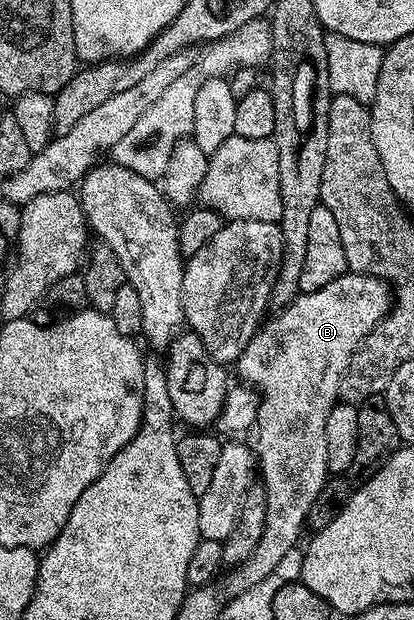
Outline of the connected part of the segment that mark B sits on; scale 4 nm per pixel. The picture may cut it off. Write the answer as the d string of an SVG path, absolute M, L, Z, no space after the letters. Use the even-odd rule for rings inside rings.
M348 273L337 277L337 281L329 281L325 289L304 291L296 295L288 307L278 308L274 312L275 316L272 314L256 331L249 345L245 345L237 360L238 378L244 384L253 385L262 396L255 427L259 431L257 467L260 472L263 470L261 482L267 490L267 508L265 529L261 533L261 541L257 541L257 549L253 549L244 563L228 570L231 571L227 575L228 596L241 594L253 585L260 584L273 573L274 567L289 549L300 546L299 534L307 527L309 509L313 501L317 501L329 478L329 456L325 450L325 421L329 418L329 409L340 402L343 378L347 375L353 353L392 307L393 291L384 280L378 279L376 275Z

